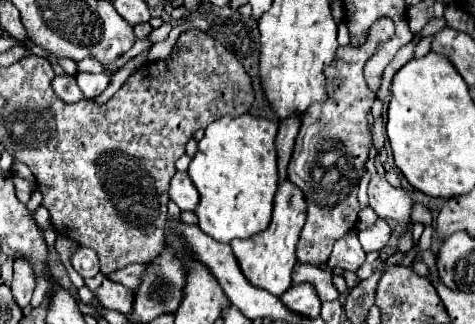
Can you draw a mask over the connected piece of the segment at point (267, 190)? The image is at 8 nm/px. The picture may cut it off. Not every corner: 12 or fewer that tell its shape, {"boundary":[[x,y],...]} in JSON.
{"boundary":[[208,124],[190,162],[198,226],[228,244],[270,224],[278,124]]}

